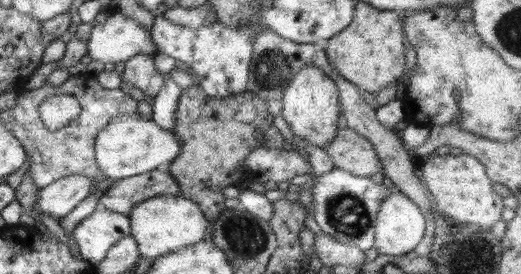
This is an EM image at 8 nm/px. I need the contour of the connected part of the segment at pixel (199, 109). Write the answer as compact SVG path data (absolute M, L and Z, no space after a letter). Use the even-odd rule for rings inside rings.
M193 85L191 87L185 88L180 95L180 98L178 99L178 106L176 111L176 126L175 126L175 136L179 140L181 140L181 151L180 154L172 161L172 164L170 165L169 172L173 175L175 178L175 181L179 184L179 195L183 196L184 198L187 198L188 200L194 201L199 207L202 213L204 214L204 217L207 219L207 221L218 219L220 217L220 214L224 209L226 209L226 205L224 205L225 197L223 195L224 188L228 188L230 185L234 185L236 181L243 176L243 173L245 172L245 160L255 148L258 147L266 147L269 149L282 149L282 144L284 144L285 138L282 136L280 131L274 126L273 120L274 116L270 114L268 111L268 106L266 100L260 99L256 93L251 91L244 91L240 94L234 94L227 96L226 98L218 98L218 97L210 97L208 96L200 87ZM261 130L261 134L263 134L260 138L258 138L255 134Z

